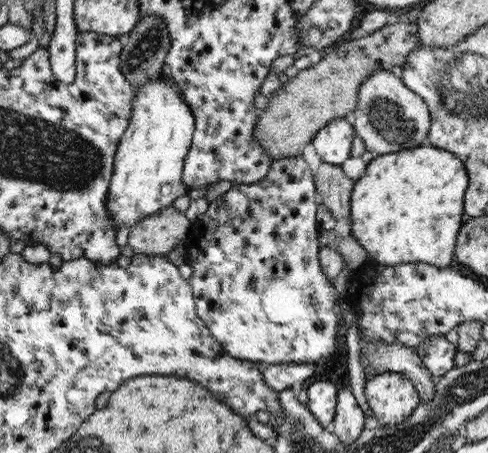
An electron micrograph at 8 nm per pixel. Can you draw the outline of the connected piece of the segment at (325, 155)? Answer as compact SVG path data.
M346 118L331 120L326 127L316 133L311 143L316 149L318 160L340 166L351 156L354 144L352 124L348 124Z

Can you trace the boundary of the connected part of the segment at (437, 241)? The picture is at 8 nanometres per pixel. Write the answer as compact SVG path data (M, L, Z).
M428 144L400 152L374 155L367 166L364 176L355 182L352 191L350 218L353 238L380 266L415 262L436 265L438 268L451 266L454 244L458 244L456 234L462 226L464 192L471 182L464 160L447 149Z

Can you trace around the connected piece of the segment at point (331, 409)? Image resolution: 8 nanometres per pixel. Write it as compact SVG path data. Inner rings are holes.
M314 382L312 386L308 386L308 398L307 407L314 413L316 420L324 428L330 428L337 409L336 386L332 382Z

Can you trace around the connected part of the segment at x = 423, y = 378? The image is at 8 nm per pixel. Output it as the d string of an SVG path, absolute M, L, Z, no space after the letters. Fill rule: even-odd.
M361 336L361 362L365 367L365 372L368 377L382 373L400 373L410 377L415 387L418 389L420 396L420 402L424 404L433 404L436 396L436 379L431 375L431 372L426 368L426 365L421 361L420 355L416 353L412 348L408 348L403 344L397 342L396 344L388 344L383 340L375 340L374 338L363 338Z

